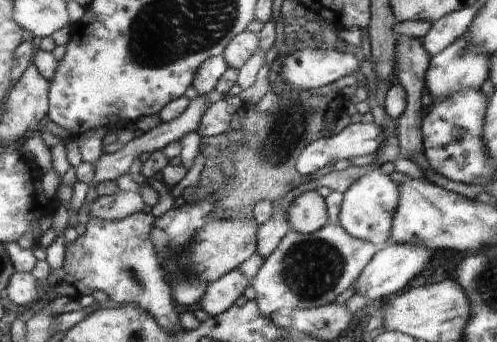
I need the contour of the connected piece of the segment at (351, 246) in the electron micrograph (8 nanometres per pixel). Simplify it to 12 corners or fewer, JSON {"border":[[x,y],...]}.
{"border":[[289,228],[250,280],[271,320],[351,290],[378,249]]}

